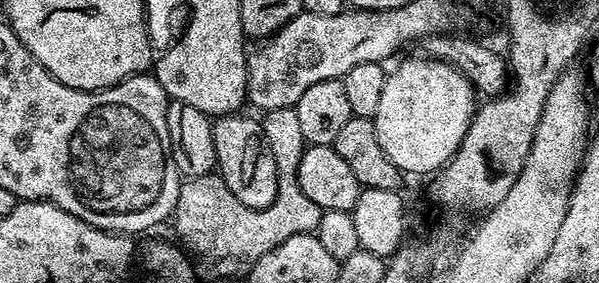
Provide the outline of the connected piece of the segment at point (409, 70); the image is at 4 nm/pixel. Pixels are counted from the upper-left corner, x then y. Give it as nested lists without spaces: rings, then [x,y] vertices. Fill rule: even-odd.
[[[409,57],[383,83],[379,111],[372,117],[383,151],[402,173],[436,174],[457,154],[475,112],[475,90],[460,70],[435,57]]]

